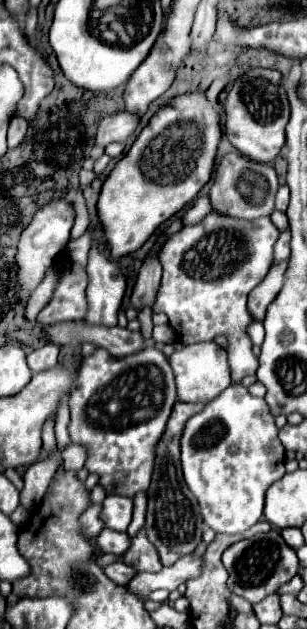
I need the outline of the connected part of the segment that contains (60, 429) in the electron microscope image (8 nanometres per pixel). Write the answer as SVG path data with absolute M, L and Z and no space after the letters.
M63 398L59 402L59 412L57 412L57 424L55 424L55 436L57 436L57 448L63 450L71 440L67 434L67 426L69 426L69 406L67 406L67 398Z

